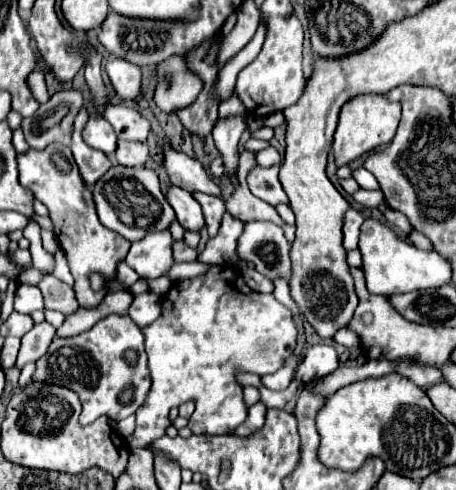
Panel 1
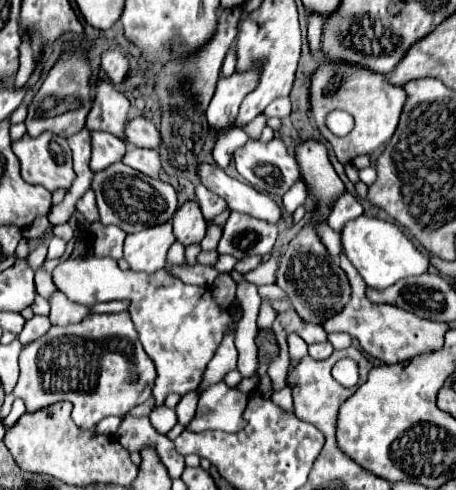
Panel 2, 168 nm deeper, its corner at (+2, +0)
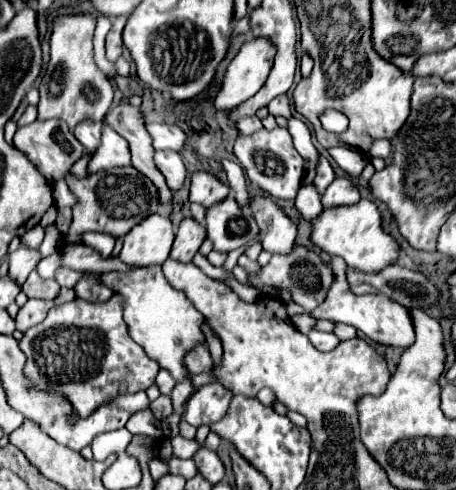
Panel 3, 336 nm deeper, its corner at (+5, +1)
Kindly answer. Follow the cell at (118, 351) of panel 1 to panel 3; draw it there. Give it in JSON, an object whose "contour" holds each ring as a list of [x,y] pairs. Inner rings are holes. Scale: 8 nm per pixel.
{"contour":[[[120,295],[100,305],[74,299],[52,307],[48,317],[28,329],[18,345],[26,355],[24,375],[28,381],[32,381],[36,389],[48,389],[48,393],[68,397],[78,417],[90,417],[104,401],[112,401],[112,397],[120,397],[120,393],[146,391],[160,369],[128,335]]]}

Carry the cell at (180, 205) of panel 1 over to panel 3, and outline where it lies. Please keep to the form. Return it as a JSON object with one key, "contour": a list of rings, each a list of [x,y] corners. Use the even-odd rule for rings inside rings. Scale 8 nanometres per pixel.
{"contour":[[[182,219],[170,257],[176,261],[190,263],[204,239],[206,239],[206,229],[202,225],[198,225],[194,219]]]}

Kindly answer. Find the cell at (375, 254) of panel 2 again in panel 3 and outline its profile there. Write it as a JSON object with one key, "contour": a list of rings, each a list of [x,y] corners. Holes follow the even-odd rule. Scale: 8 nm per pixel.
{"contour":[[[360,199],[360,203],[352,207],[324,209],[324,213],[312,221],[312,241],[328,255],[342,257],[350,269],[362,273],[380,273],[380,269],[396,265],[400,259],[400,243],[382,231],[380,213],[370,199]]]}

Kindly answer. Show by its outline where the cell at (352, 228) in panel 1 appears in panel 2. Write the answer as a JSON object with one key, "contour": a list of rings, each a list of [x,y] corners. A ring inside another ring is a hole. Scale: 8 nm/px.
{"contour":[[[345,192],[345,194],[341,194],[341,196],[333,202],[331,212],[329,212],[329,216],[327,216],[327,224],[329,224],[335,232],[339,232],[339,226],[343,226],[343,222],[347,222],[347,220],[351,220],[351,218],[357,218],[357,216],[361,216],[361,214],[363,214],[363,206],[359,204],[359,200],[357,200],[353,194]]]}

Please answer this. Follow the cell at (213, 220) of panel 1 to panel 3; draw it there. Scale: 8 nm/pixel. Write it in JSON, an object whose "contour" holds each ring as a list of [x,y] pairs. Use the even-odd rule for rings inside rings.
{"contour":[[[198,171],[192,175],[190,203],[212,207],[212,205],[216,205],[216,201],[224,201],[224,197],[228,197],[228,193],[230,193],[230,187],[222,185],[212,173]]]}

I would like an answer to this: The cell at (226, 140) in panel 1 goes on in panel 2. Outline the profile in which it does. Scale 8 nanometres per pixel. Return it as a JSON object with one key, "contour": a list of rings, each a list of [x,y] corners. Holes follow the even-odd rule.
{"contour":[[[255,64],[247,72],[233,72],[229,78],[219,78],[215,86],[215,94],[205,110],[209,126],[219,128],[221,132],[233,128],[231,122],[243,102],[243,98],[255,90],[259,82],[259,64]]]}

